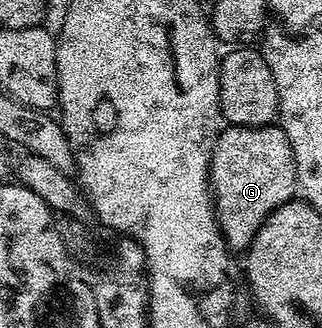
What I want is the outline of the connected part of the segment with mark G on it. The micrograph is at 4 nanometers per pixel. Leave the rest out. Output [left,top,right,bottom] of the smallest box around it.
[210,124,299,251]

